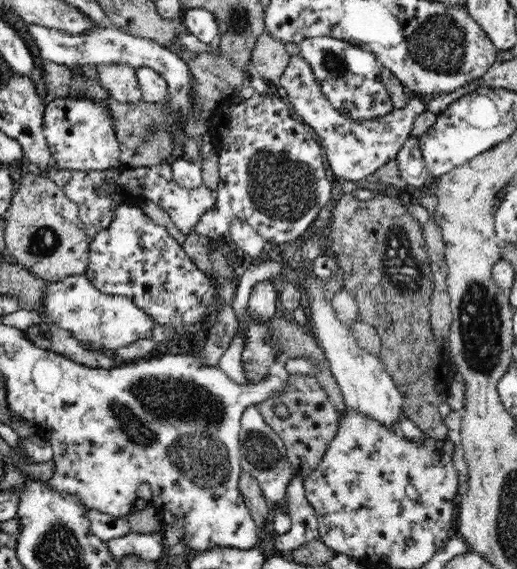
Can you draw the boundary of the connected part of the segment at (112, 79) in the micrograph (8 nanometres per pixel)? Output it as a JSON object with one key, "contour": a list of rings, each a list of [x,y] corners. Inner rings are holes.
{"contour":[[[129,64],[97,65],[96,82],[102,85],[110,97],[119,103],[134,104],[142,101],[142,93],[137,81],[136,68]]]}

